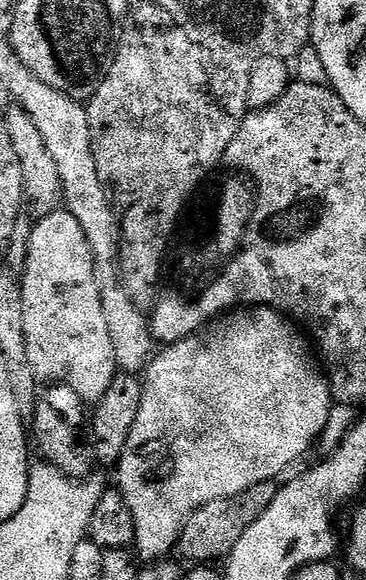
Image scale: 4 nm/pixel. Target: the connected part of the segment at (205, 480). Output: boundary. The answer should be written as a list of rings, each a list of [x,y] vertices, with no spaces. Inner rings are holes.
[[[256,308],[251,312],[232,312],[227,316],[221,317],[219,320],[213,321],[207,328],[201,329],[199,332],[192,334],[189,338],[180,338],[179,340],[176,340],[176,343],[174,343],[173,346],[166,347],[165,350],[162,351],[161,354],[153,360],[153,362],[149,361],[147,363],[146,373],[148,372],[148,379],[145,377],[142,382],[142,393],[140,396],[138,416],[134,420],[134,428],[132,429],[132,431],[130,432],[130,436],[126,440],[126,448],[122,452],[122,456],[120,457],[120,461],[118,463],[118,471],[120,470],[120,488],[118,487],[118,494],[122,499],[123,505],[125,507],[128,505],[126,514],[129,516],[129,518],[131,518],[131,527],[134,531],[134,547],[136,546],[137,552],[145,558],[145,563],[159,563],[161,560],[167,559],[169,557],[170,554],[168,553],[170,553],[171,550],[173,553],[173,551],[177,549],[178,543],[180,541],[180,533],[183,532],[184,525],[188,523],[188,519],[191,518],[197,510],[202,509],[203,506],[205,506],[206,504],[210,504],[214,500],[222,500],[223,498],[229,498],[230,496],[238,496],[242,492],[246,492],[250,488],[254,488],[255,486],[257,486],[258,484],[262,484],[263,482],[271,483],[273,480],[276,480],[272,478],[278,477],[279,474],[287,468],[287,466],[294,465],[295,462],[298,461],[299,458],[302,457],[303,454],[311,448],[311,446],[315,447],[317,445],[321,432],[326,428],[326,424],[330,420],[330,412],[332,411],[332,407],[334,405],[334,395],[332,393],[332,387],[330,385],[329,379],[326,377],[325,371],[322,369],[317,355],[314,353],[314,350],[314,355],[312,355],[311,348],[308,347],[306,343],[304,343],[305,335],[303,333],[301,333],[302,335],[300,335],[299,332],[301,333],[301,331],[297,329],[297,327],[293,325],[293,323],[289,321],[289,319],[285,317],[285,315],[281,314],[278,310],[273,310],[271,308]]]

